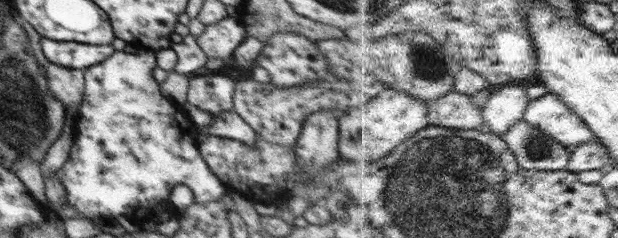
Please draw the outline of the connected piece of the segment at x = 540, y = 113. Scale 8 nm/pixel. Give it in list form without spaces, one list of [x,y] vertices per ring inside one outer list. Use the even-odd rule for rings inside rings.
[[[548,93],[533,100],[529,104],[526,118],[531,128],[543,128],[547,134],[569,146],[573,153],[583,143],[600,140],[579,113],[569,107],[565,98],[556,93]]]

